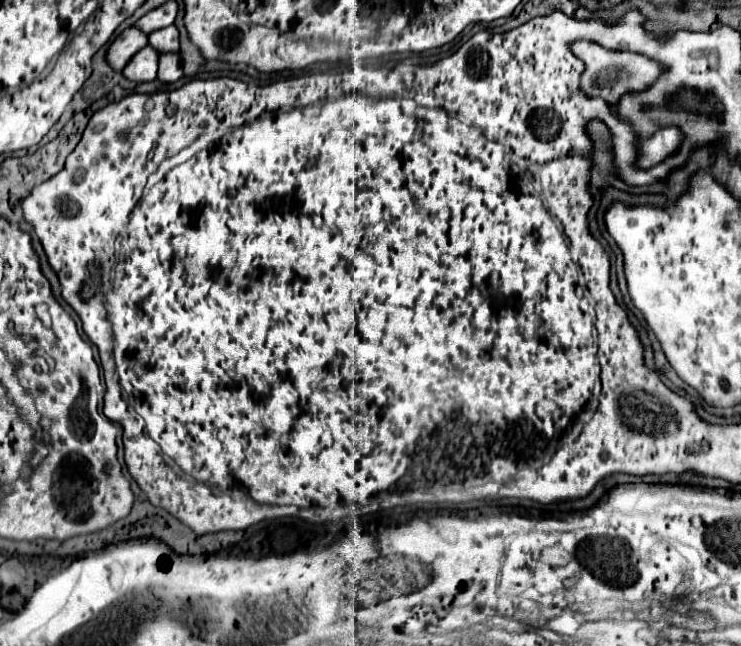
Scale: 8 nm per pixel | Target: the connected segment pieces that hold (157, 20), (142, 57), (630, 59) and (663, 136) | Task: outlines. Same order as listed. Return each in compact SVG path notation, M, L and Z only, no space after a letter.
M168 1L160 7L156 7L154 11L150 11L148 15L144 15L136 27L146 31L146 33L152 33L152 31L158 31L160 27L168 27L176 21L176 15L178 15L178 3L176 1Z
M144 47L142 51L138 51L138 55L132 57L132 61L124 67L124 77L128 77L130 81L154 81L156 79L156 71L158 71L158 59L160 53L154 47Z
M580 41L580 43L574 43L572 45L572 51L584 59L586 63L586 73L582 74L582 83L584 83L584 89L590 93L590 95L600 95L604 99L608 99L608 103L618 103L618 99L626 93L626 91L634 91L634 89L644 89L648 87L650 83L656 81L656 77L660 75L662 67L660 63L644 57L644 55L636 55L636 53L618 53L618 51L608 51L596 43L586 43L586 41Z
M666 127L656 131L640 149L640 167L652 167L662 161L666 155L674 153L682 141L682 135L674 127Z

